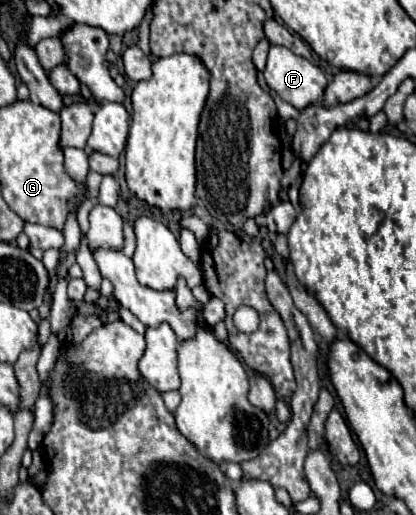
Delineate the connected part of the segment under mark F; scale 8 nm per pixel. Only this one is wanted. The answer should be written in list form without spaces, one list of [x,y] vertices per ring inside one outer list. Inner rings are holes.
[[[271,45],[269,49],[269,57],[267,57],[267,67],[265,67],[265,81],[267,85],[287,103],[291,103],[297,109],[305,109],[317,101],[323,99],[323,91],[327,85],[327,77],[325,73],[313,65],[309,59],[295,55],[293,51],[289,51],[287,47],[281,45]]]

